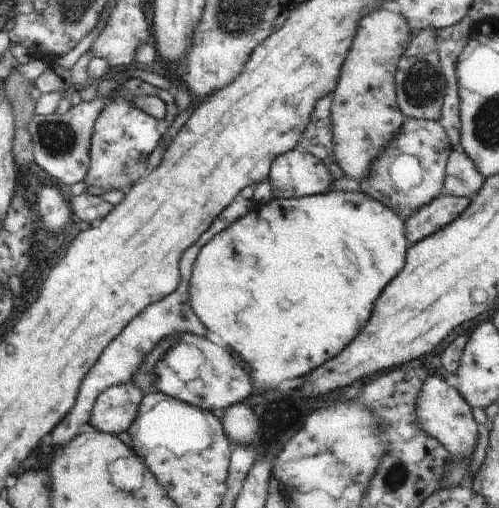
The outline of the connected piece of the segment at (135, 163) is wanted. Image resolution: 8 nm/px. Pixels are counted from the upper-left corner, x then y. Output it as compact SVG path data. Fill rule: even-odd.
M130 78L111 91L105 107L94 123L90 139L90 166L84 182L95 192L124 189L127 185L144 180L148 175L147 161L152 151L178 116L175 95L167 90L145 82L141 78ZM146 96L160 96L167 105L165 119L155 119L135 105L135 99Z

